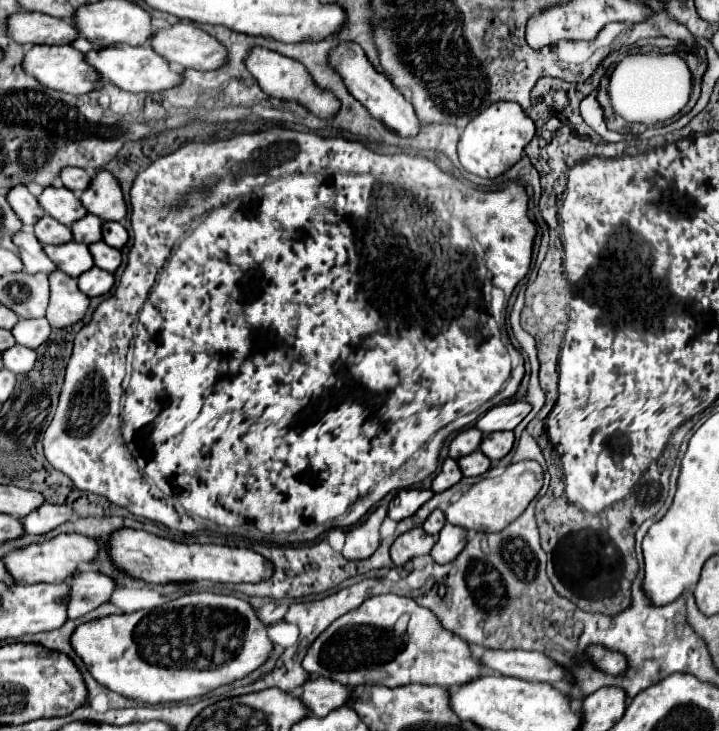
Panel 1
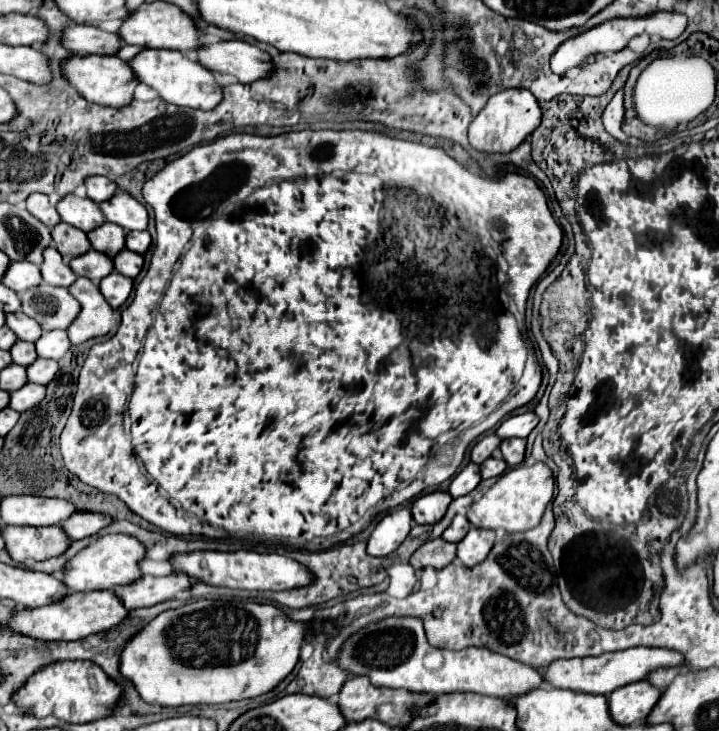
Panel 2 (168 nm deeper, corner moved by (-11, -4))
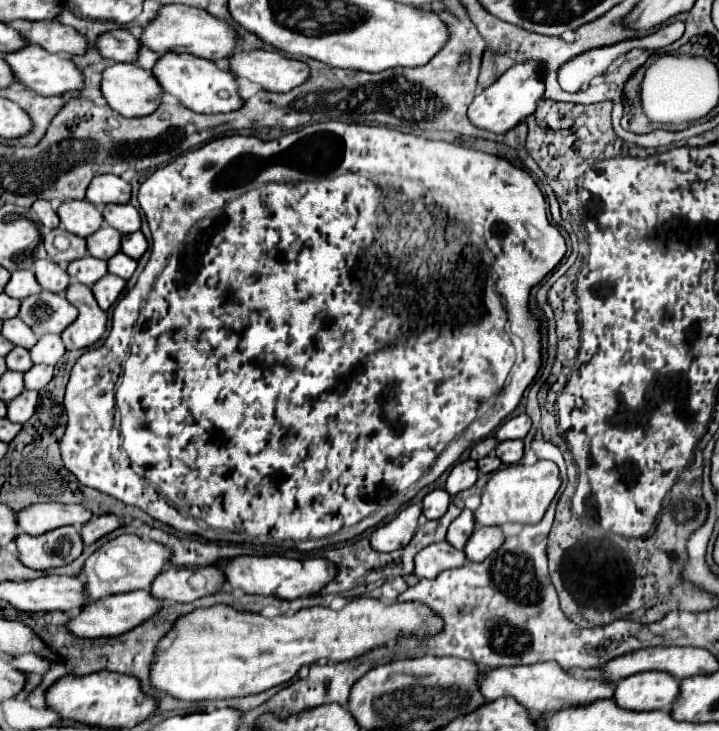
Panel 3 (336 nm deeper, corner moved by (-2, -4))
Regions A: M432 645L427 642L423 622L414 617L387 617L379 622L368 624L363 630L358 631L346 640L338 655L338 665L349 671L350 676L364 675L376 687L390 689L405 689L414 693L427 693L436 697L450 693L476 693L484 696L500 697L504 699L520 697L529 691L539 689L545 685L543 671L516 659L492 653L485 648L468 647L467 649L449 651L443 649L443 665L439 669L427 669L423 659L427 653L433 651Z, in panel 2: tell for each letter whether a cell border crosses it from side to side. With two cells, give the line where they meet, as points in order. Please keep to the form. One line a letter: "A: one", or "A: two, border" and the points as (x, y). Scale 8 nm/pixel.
A: one

